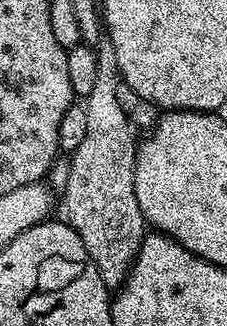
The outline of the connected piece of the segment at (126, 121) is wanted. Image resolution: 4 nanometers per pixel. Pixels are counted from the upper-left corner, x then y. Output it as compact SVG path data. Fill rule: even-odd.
M104 34L98 39L96 53L96 82L92 94L84 98L88 130L80 141L80 146L76 146L69 157L68 182L60 192L60 208L62 204L66 211L65 223L76 230L76 234L84 242L84 250L88 250L96 270L100 270L100 278L107 289L117 290L126 281L142 239L148 234L148 225L142 216L140 202L136 202L136 139L134 140L134 132L130 129L131 117L120 110L120 101L116 98L116 86L120 83L120 77L116 50L110 36Z

